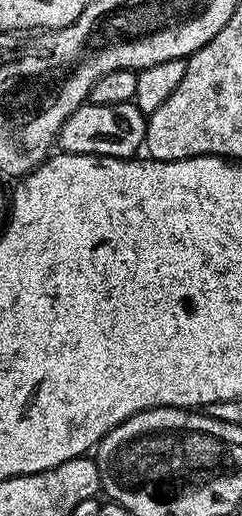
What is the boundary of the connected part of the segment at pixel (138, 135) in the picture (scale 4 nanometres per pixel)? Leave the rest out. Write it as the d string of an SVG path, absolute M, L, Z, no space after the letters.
M133 101L120 105L96 105L85 102L64 121L56 140L59 152L67 155L107 155L129 159L143 150L146 141L147 116Z

